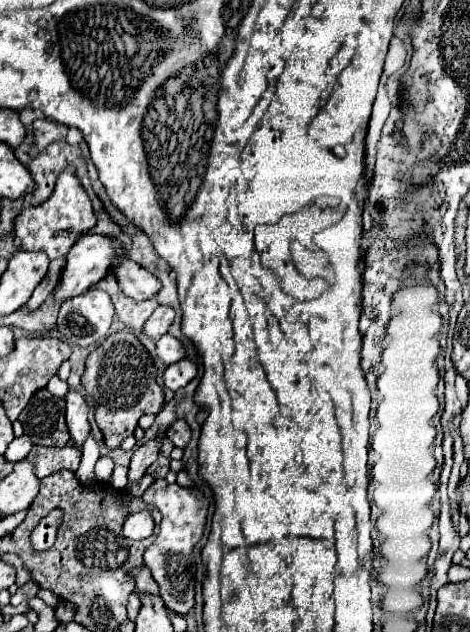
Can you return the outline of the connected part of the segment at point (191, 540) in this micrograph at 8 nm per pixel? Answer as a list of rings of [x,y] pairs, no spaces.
[[[156,479],[156,483],[144,493],[142,499],[144,503],[154,505],[162,513],[160,533],[156,541],[146,549],[144,563],[150,567],[152,577],[160,587],[160,597],[164,599],[166,607],[172,613],[188,615],[194,609],[194,573],[190,571],[192,549],[204,535],[208,501],[200,491],[194,493],[192,489],[184,489],[178,483],[170,485],[164,479]]]

